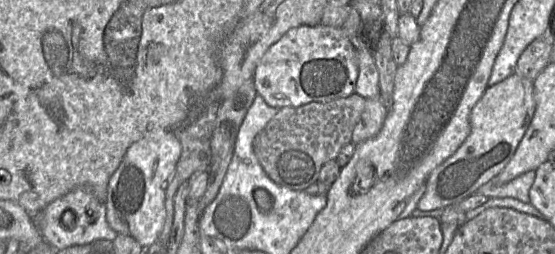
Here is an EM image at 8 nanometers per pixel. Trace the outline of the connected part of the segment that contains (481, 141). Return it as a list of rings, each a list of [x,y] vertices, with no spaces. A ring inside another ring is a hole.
[[[513,73],[503,81],[488,87],[473,107],[470,114],[471,130],[466,140],[457,151],[433,170],[426,181],[426,191],[417,204],[422,211],[443,209],[457,205],[460,201],[473,195],[482,185],[497,176],[513,157],[534,116],[536,104],[534,99],[534,82]]]

